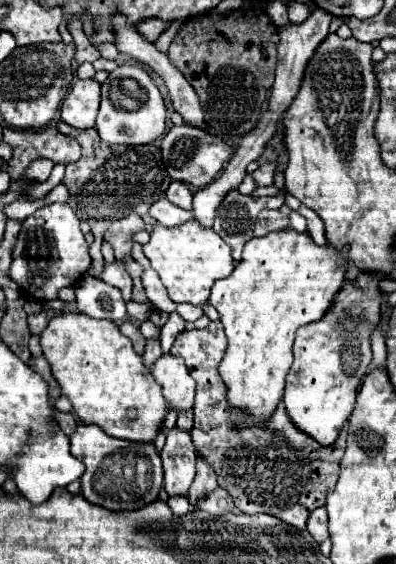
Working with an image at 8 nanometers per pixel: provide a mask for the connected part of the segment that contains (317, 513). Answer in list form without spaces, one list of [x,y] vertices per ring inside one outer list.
[[[322,506],[322,508],[316,508],[316,510],[310,514],[310,518],[308,518],[308,528],[306,528],[306,530],[312,534],[312,538],[314,538],[318,544],[328,538],[328,514],[326,514],[326,508],[324,508],[324,506]]]

